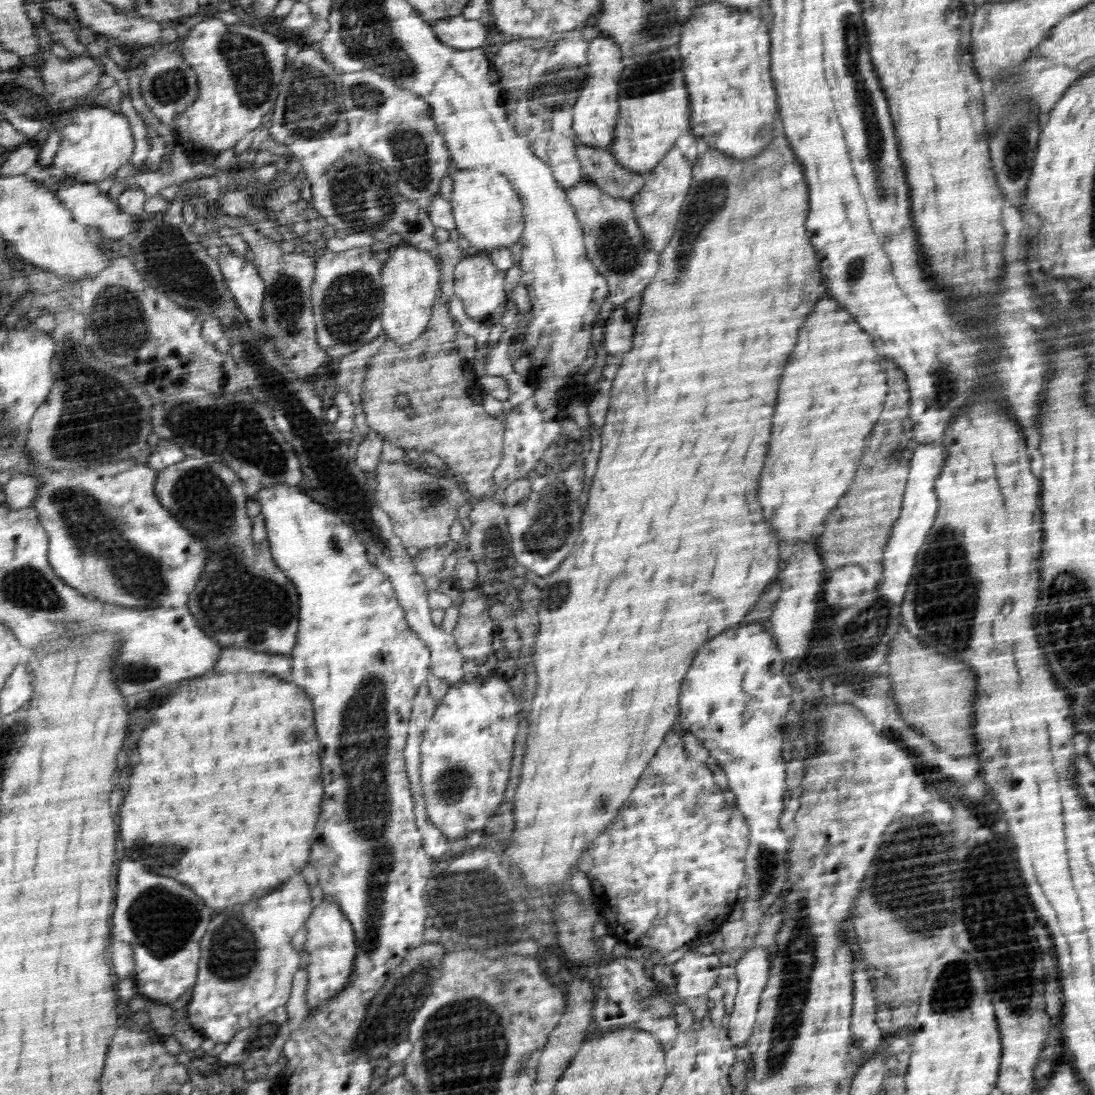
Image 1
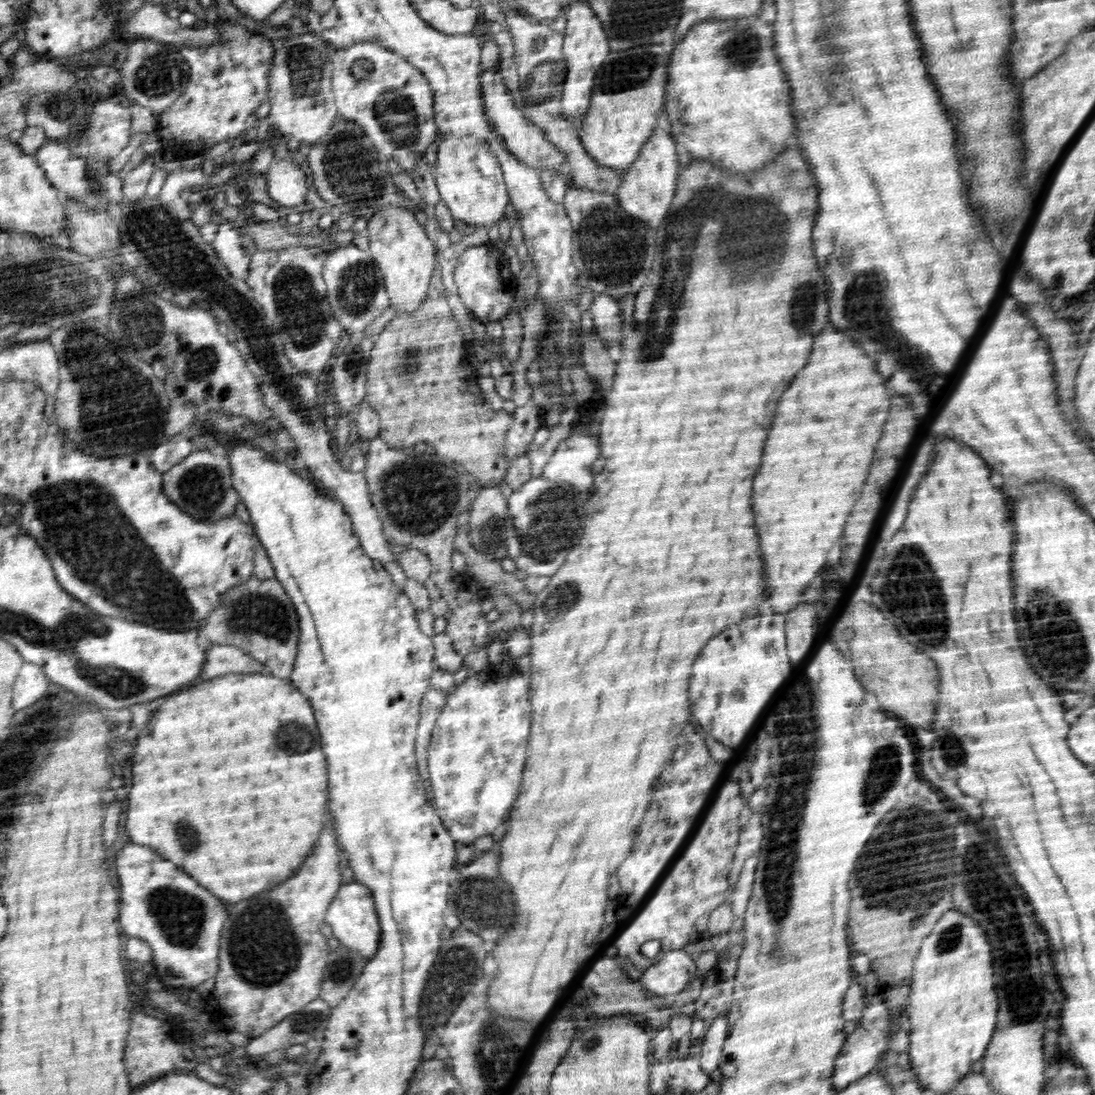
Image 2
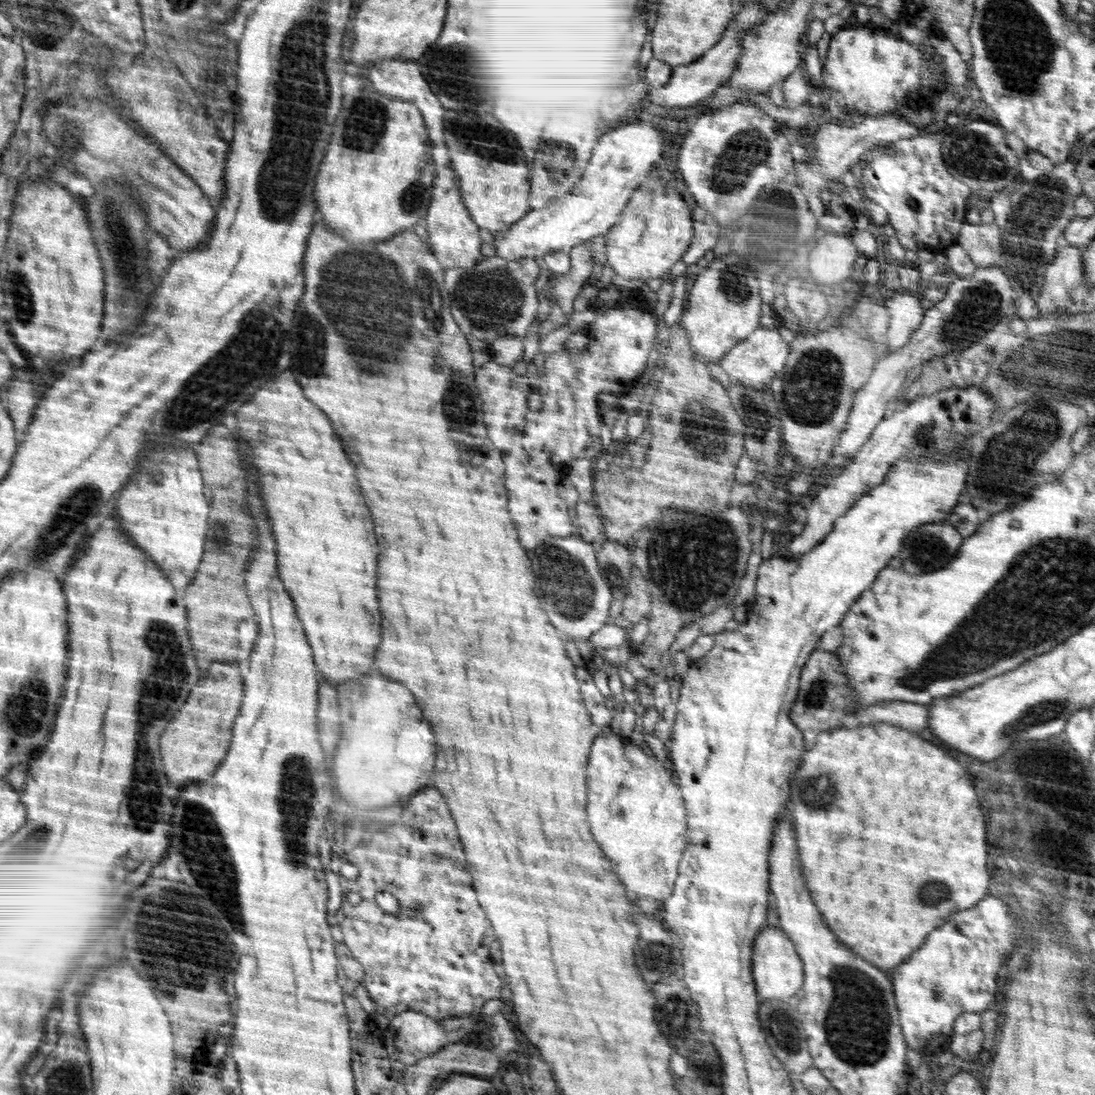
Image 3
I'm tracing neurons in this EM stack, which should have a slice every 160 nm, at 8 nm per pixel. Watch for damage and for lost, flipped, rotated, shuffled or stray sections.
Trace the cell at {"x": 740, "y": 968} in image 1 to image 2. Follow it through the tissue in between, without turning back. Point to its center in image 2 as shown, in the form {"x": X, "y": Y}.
{"x": 710, "y": 1050}

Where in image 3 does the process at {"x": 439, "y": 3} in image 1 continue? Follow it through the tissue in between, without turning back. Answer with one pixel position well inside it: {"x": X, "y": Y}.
{"x": 693, "y": 17}

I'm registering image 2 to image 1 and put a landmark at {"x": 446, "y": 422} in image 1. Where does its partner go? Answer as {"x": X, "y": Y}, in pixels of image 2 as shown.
{"x": 446, "y": 420}

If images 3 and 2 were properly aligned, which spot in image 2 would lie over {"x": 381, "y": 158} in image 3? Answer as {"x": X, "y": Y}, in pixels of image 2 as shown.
{"x": 730, "y": 95}

